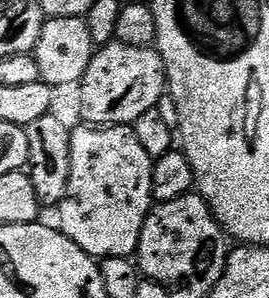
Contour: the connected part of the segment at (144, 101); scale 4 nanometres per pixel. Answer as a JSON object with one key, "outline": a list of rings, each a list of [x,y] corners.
{"outline":[[[112,42],[109,44],[102,45],[96,51],[95,56],[89,62],[89,70],[85,70],[83,79],[79,81],[77,85],[77,91],[79,91],[79,112],[83,115],[82,123],[87,126],[110,126],[113,124],[126,124],[128,126],[134,125],[137,118],[141,118],[141,114],[145,114],[149,110],[159,108],[161,102],[159,99],[164,99],[165,93],[168,91],[167,86],[167,63],[163,60],[163,55],[158,52],[154,47],[142,48],[141,46],[125,46],[118,42]]]}

